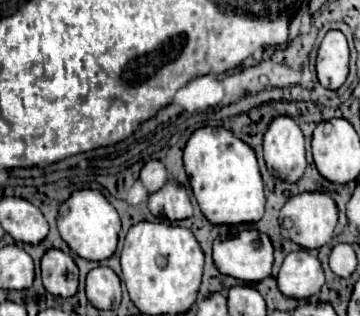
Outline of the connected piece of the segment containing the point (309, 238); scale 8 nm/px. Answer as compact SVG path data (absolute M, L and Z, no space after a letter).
M304 192L288 198L280 210L280 224L292 242L306 250L322 248L332 240L338 210L334 200L322 192Z

